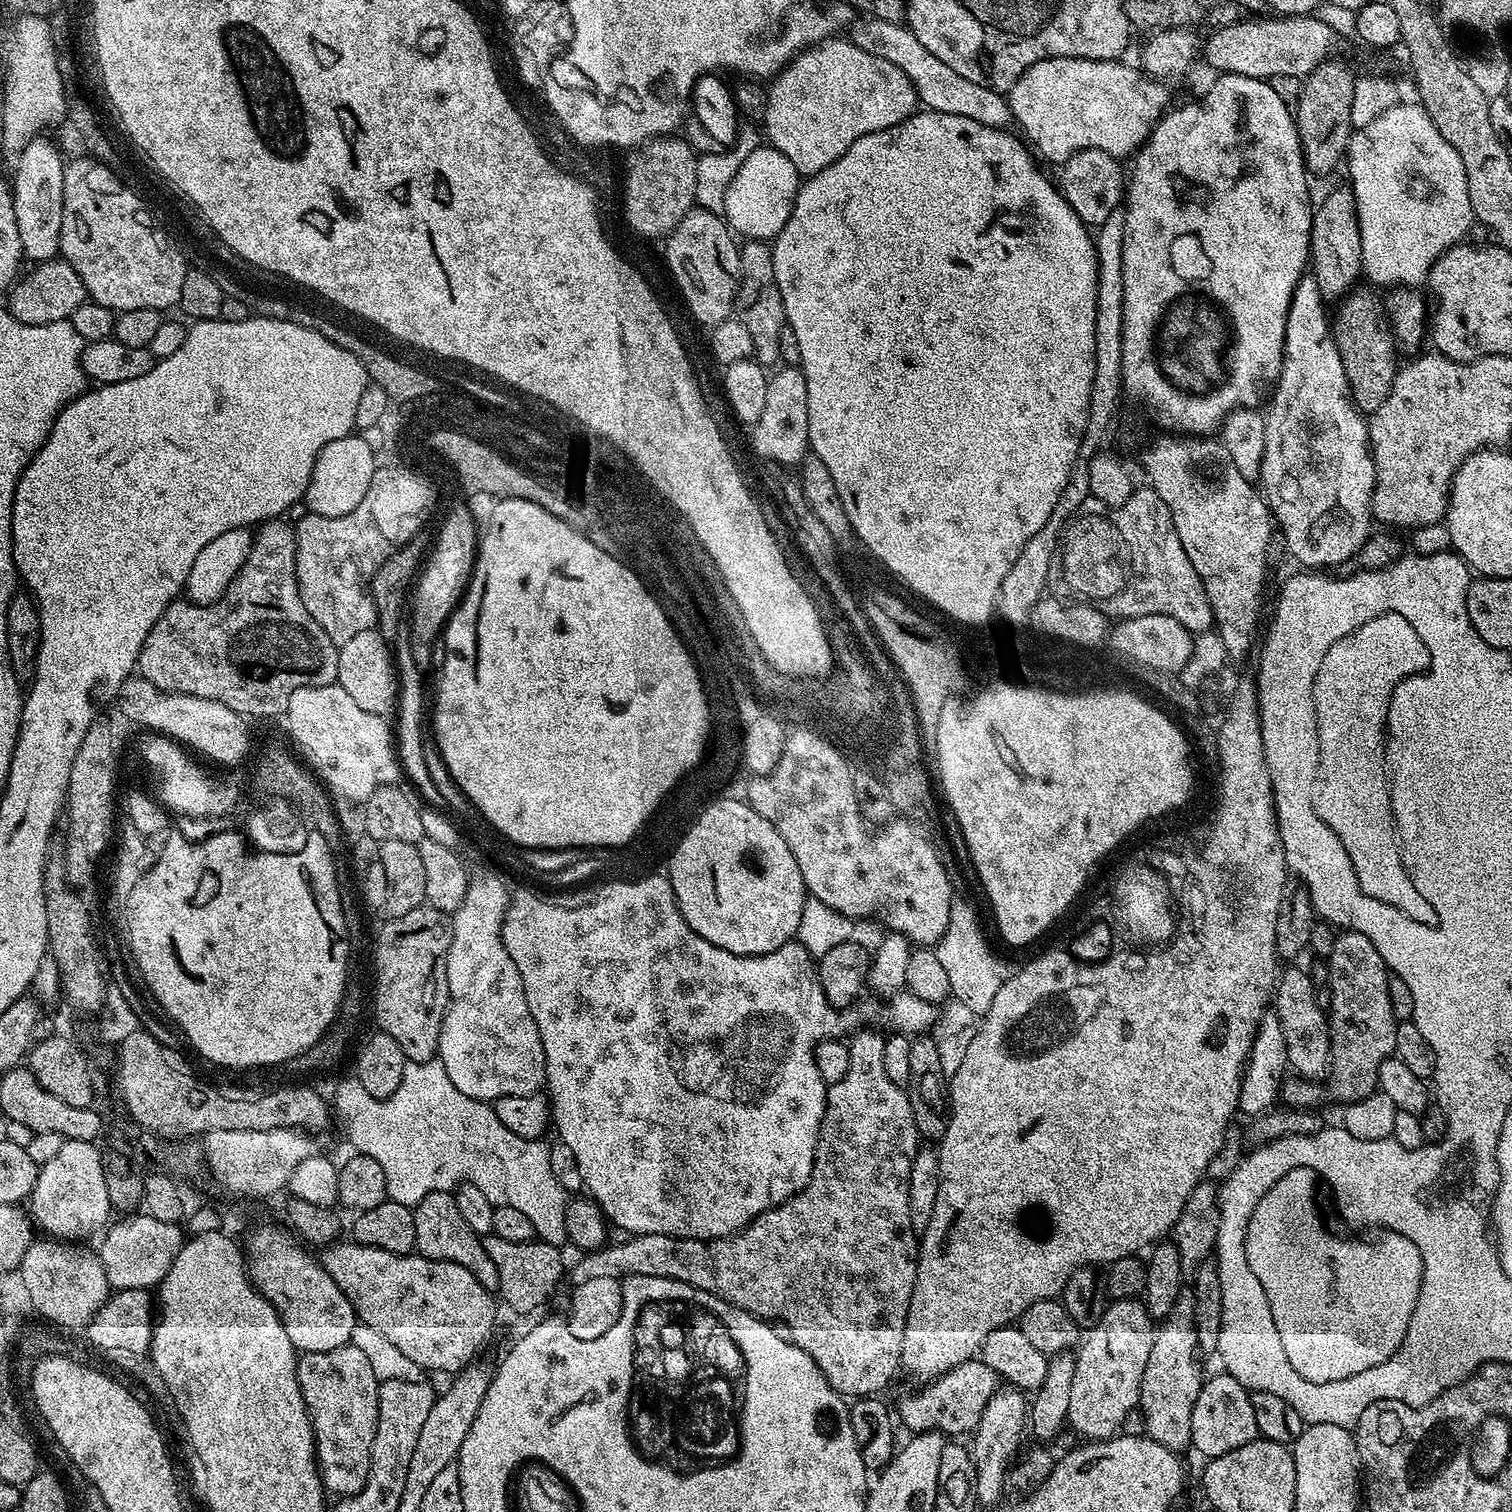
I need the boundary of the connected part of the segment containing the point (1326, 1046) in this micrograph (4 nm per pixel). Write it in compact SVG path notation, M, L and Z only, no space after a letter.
M1292 968L1285 976L1283 973L1278 990L1283 995L1275 997L1274 1015L1282 1026L1288 1065L1294 1072L1297 1071L1295 1073L1301 1079L1321 1079L1331 1065L1332 1040L1329 1037L1327 1013L1321 999L1319 1002L1316 996L1314 984L1306 973Z

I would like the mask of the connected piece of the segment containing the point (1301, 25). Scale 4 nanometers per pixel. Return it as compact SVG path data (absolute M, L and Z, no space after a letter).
M1309 14L1307 16L1271 17L1273 20L1251 20L1245 18L1225 28L1215 29L1208 41L1203 41L1202 56L1220 74L1245 76L1269 82L1275 76L1307 77L1320 63L1333 55L1332 47L1338 33L1326 22Z

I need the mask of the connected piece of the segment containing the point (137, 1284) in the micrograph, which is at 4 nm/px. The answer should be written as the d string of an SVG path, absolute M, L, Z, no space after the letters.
M132 1214L127 1218L120 1218L120 1221L114 1224L103 1233L104 1241L101 1242L100 1248L98 1247L98 1255L102 1262L102 1270L108 1279L109 1289L155 1289L184 1245L186 1233L180 1229L181 1225L158 1222L147 1214Z

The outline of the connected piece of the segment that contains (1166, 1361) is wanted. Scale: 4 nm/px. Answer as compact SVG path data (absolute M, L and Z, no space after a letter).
M1181 1294L1172 1313L1159 1323L1140 1387L1138 1412L1144 1420L1143 1431L1154 1442L1177 1454L1191 1445L1190 1418L1194 1418L1194 1402L1198 1402L1198 1394L1206 1379L1205 1373L1200 1373L1202 1353L1193 1310L1191 1295Z

